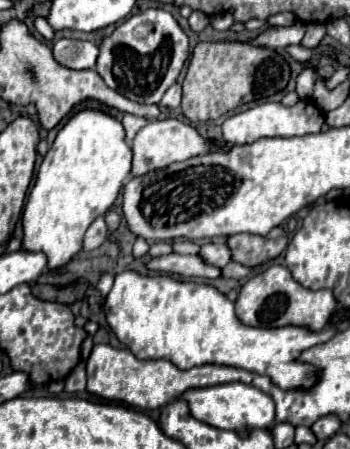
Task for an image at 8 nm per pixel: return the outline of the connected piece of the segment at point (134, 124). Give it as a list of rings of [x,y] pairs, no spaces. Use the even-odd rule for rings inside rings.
[[[126,114],[126,116],[122,118],[122,126],[124,126],[124,130],[126,130],[126,142],[128,142],[128,144],[134,140],[136,132],[138,132],[146,122],[148,122],[146,118],[132,116],[132,114]]]

